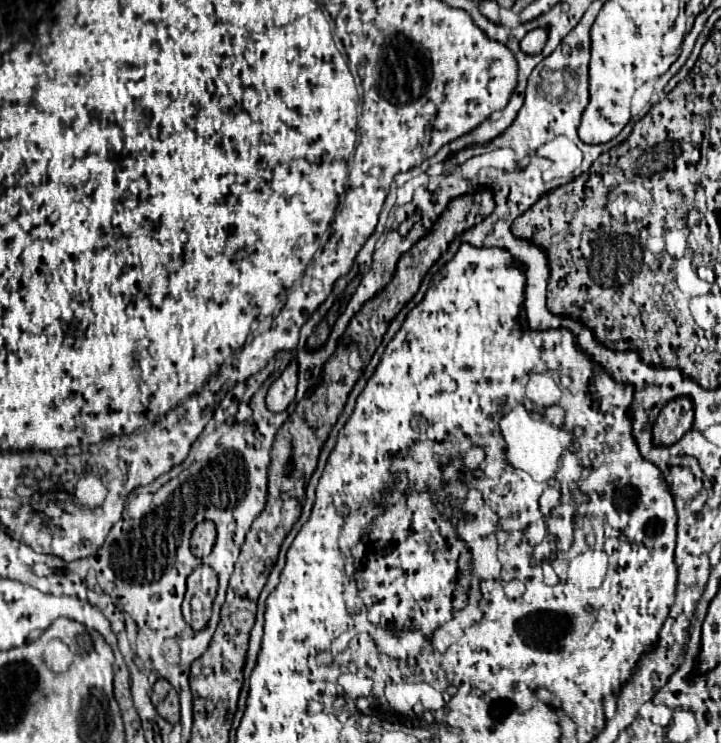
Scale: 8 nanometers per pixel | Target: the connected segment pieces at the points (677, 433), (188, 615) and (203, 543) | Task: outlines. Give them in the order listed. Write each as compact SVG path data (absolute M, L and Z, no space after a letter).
M679 397L669 401L655 425L653 425L653 439L655 445L659 447L669 447L673 443L677 443L693 425L693 403L687 397Z
M207 565L197 567L189 575L187 593L183 599L183 617L195 631L203 631L207 627L217 587L219 587L217 573Z
M211 521L199 523L191 535L191 553L199 559L207 557L215 545L215 535L215 525L211 525Z

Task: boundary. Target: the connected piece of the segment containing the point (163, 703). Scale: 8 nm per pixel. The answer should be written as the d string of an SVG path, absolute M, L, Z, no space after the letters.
M159 679L151 689L151 699L157 713L171 725L179 723L179 695L165 679Z

